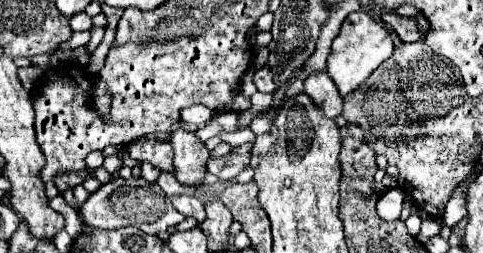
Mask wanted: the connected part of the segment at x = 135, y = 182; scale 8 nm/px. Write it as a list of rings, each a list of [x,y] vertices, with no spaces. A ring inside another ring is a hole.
[[[117,177],[101,185],[99,191],[91,193],[89,199],[81,205],[81,217],[89,227],[95,229],[119,229],[133,225],[151,235],[157,235],[159,231],[165,231],[169,225],[177,225],[185,219],[171,205],[171,199],[163,193],[163,189],[157,183],[147,183],[143,177],[131,179]]]

